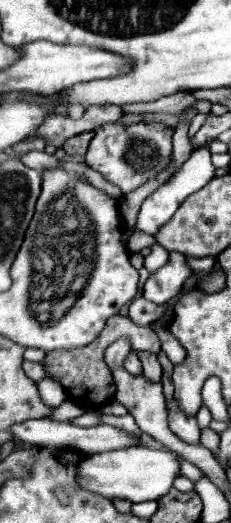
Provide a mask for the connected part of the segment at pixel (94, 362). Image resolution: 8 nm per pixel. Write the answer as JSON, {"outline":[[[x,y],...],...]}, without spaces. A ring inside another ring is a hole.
{"outline":[[[114,314],[112,318],[108,318],[102,334],[92,344],[76,348],[76,350],[48,352],[46,358],[42,360],[42,366],[44,366],[46,374],[66,390],[66,394],[68,394],[68,398],[72,398],[72,402],[82,404],[82,408],[86,408],[86,410],[96,410],[96,408],[102,408],[102,406],[110,404],[116,396],[116,386],[114,386],[114,380],[112,380],[112,374],[110,374],[110,368],[104,362],[104,350],[114,340],[118,340],[120,336],[128,336],[132,344],[132,350],[158,354],[161,351],[161,343],[158,336],[152,334],[152,332],[154,330],[148,328],[148,326],[136,326],[130,318]]]}

